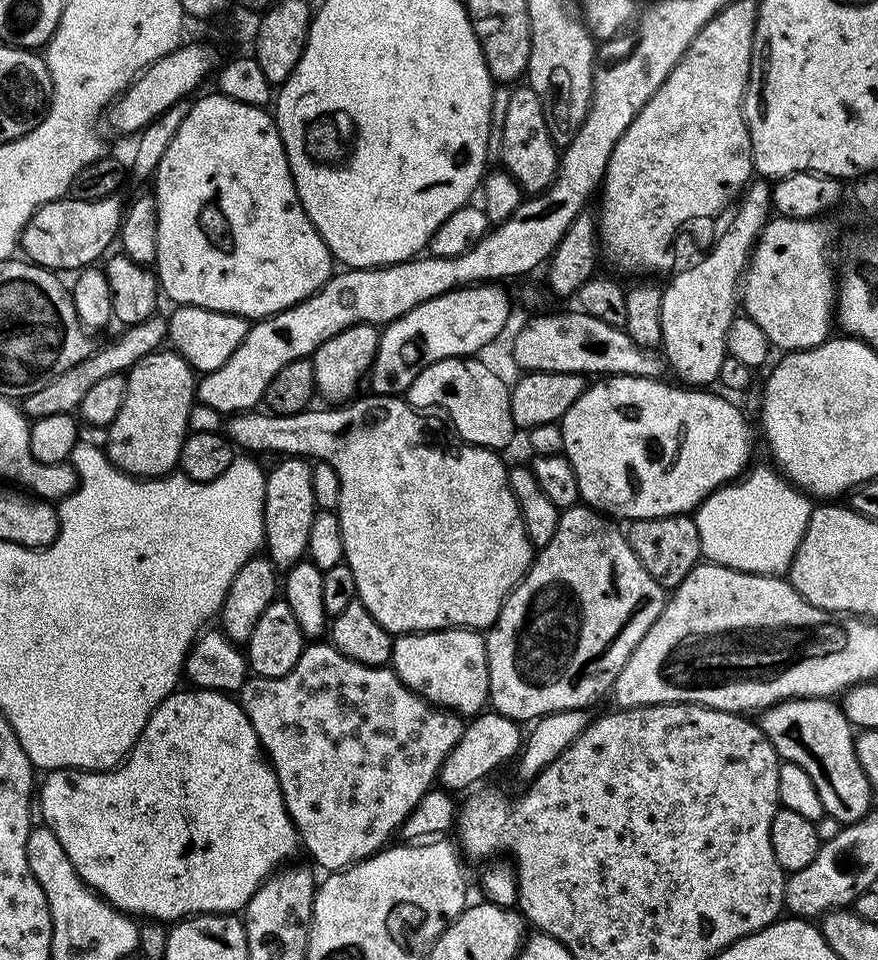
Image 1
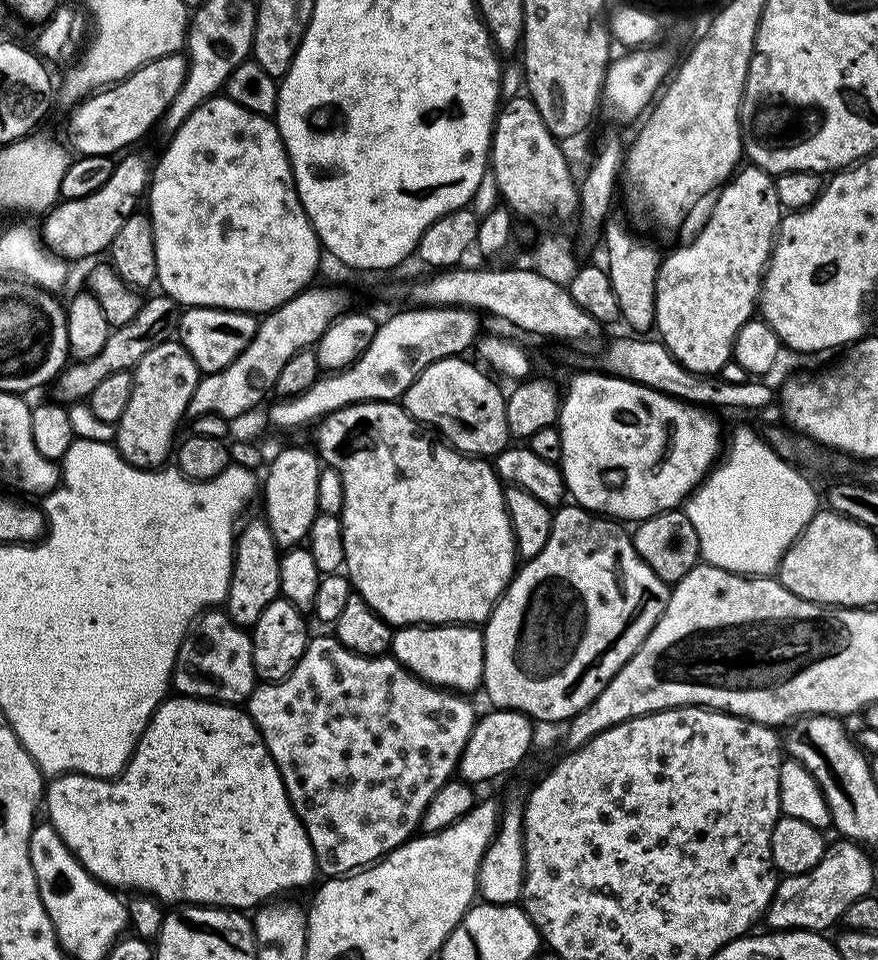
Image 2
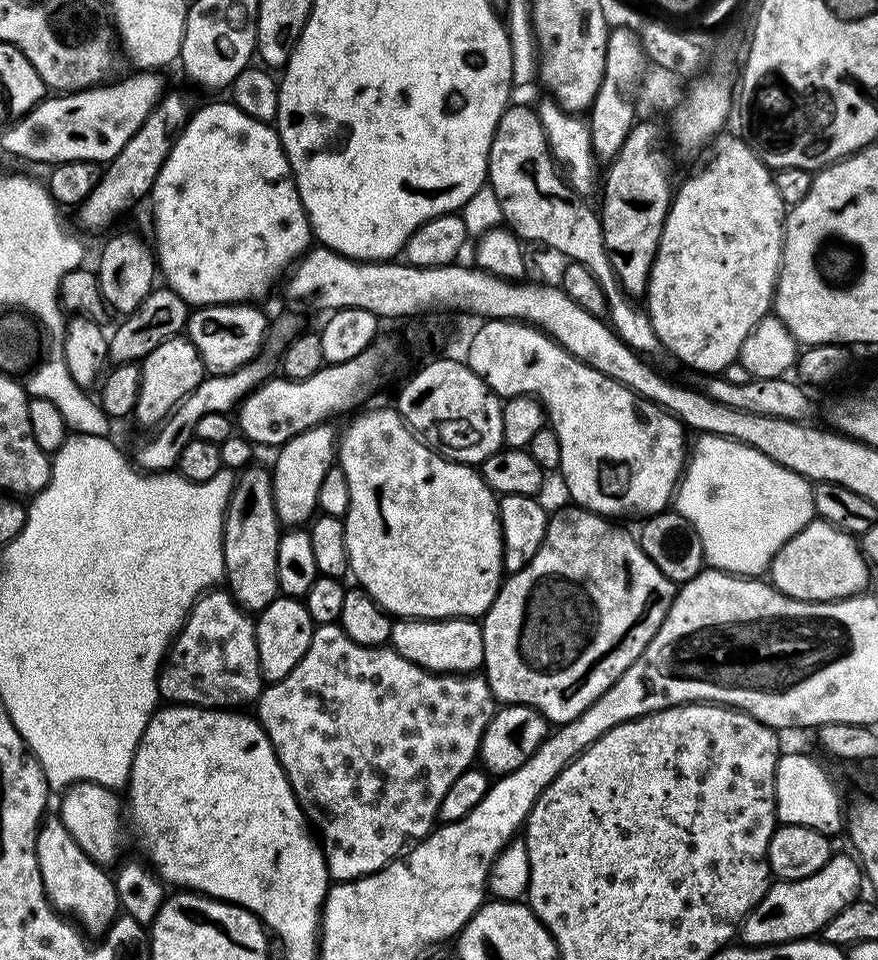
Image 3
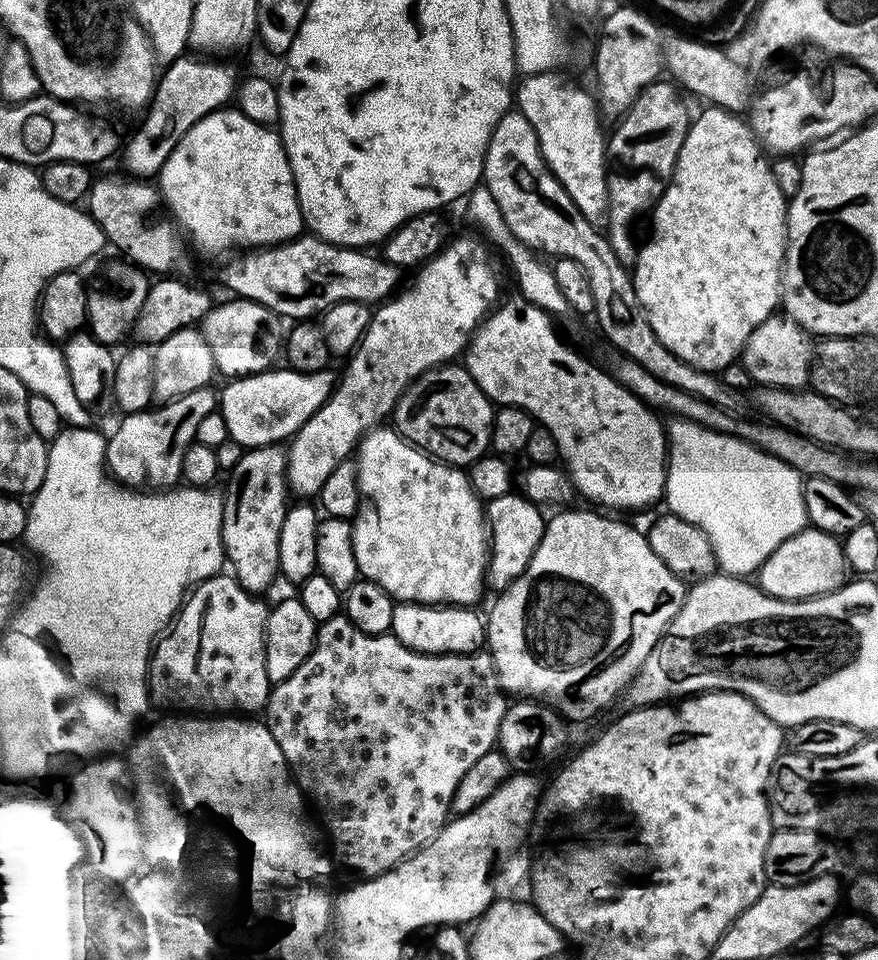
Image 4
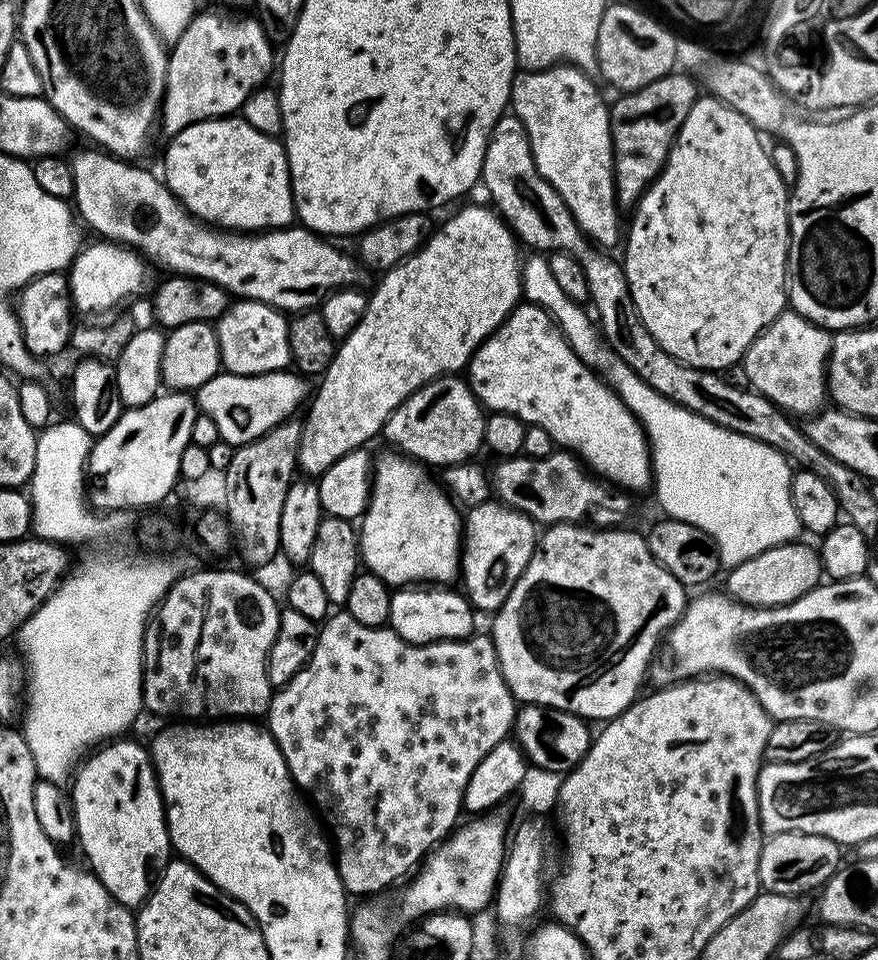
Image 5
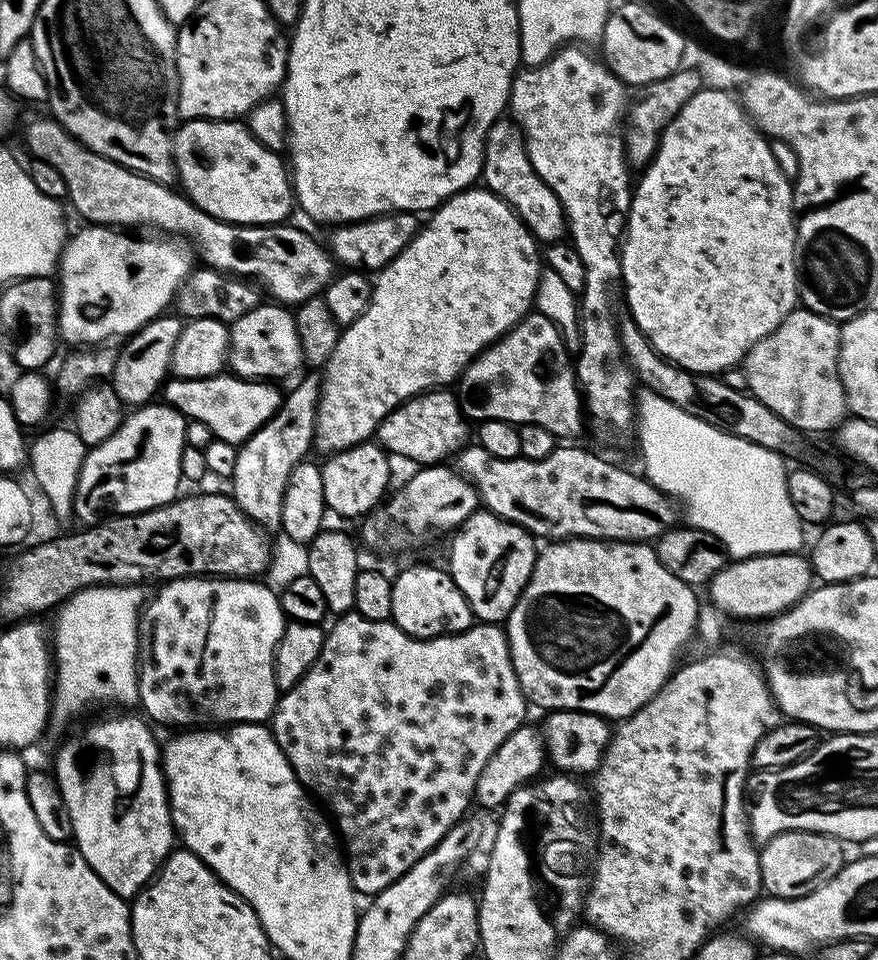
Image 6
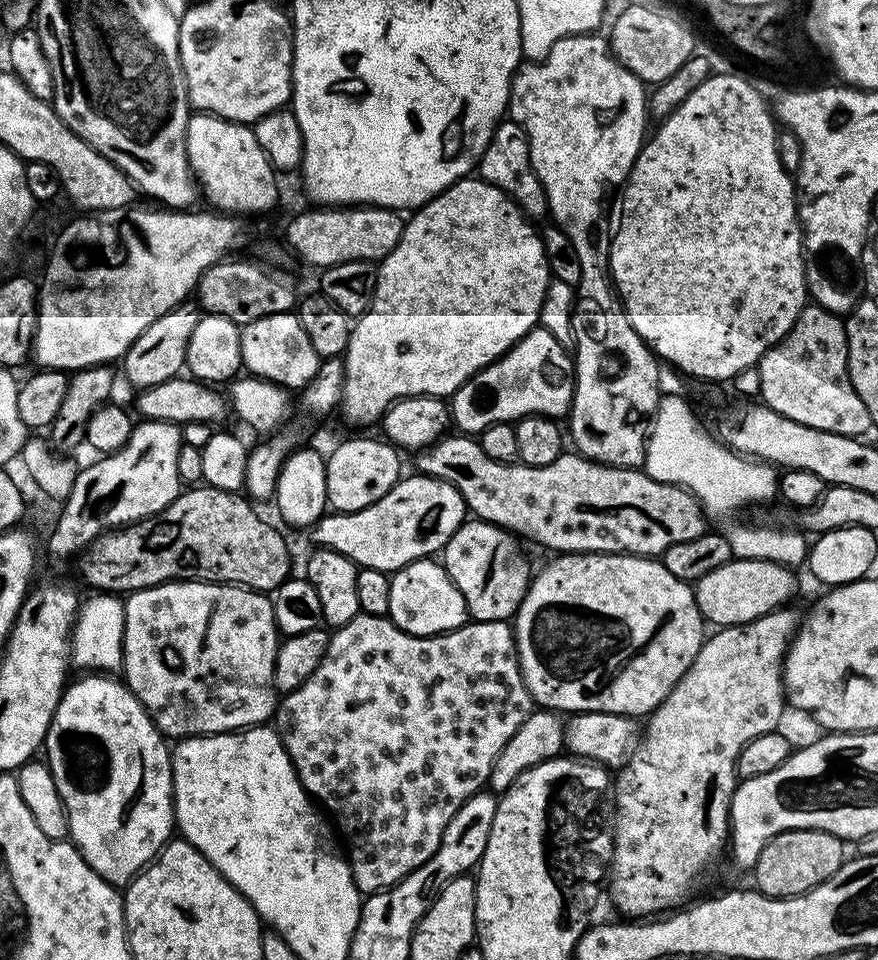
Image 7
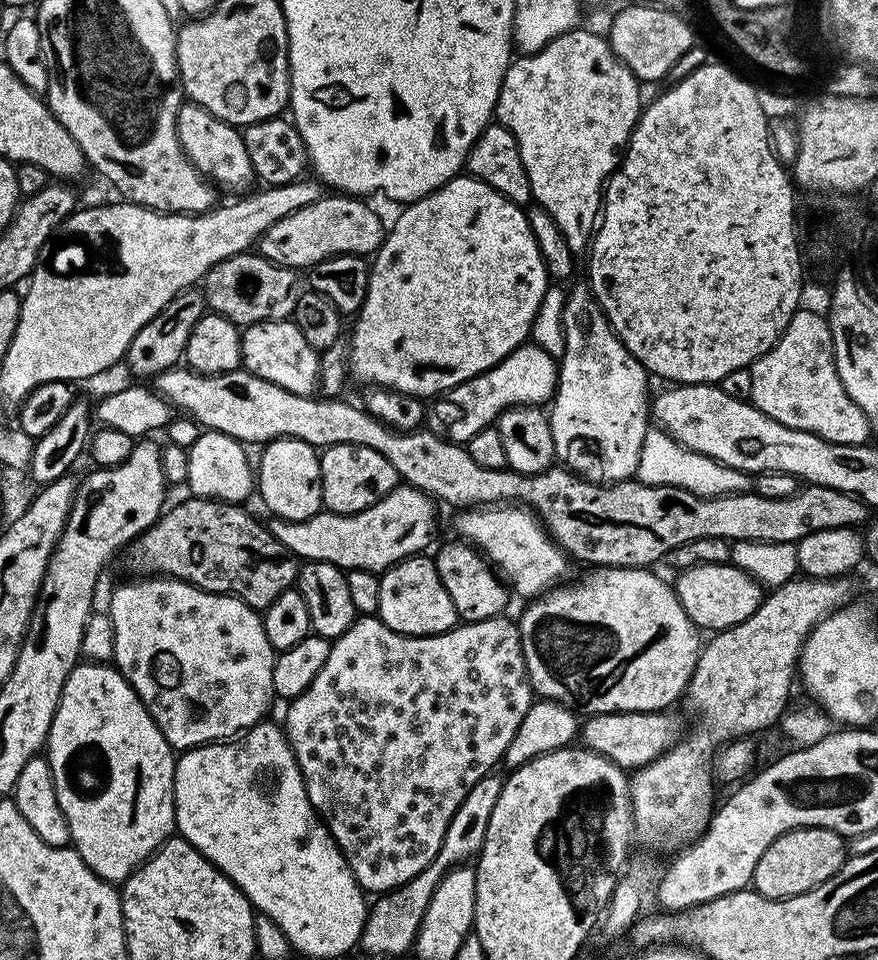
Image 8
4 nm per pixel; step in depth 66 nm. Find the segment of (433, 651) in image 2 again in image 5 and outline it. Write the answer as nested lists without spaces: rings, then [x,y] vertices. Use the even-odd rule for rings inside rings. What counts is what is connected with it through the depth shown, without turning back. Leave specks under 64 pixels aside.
[[[404,586],[392,592],[388,624],[407,644],[437,644],[440,640],[467,640],[473,635],[474,609],[459,591],[451,592],[448,586]]]

